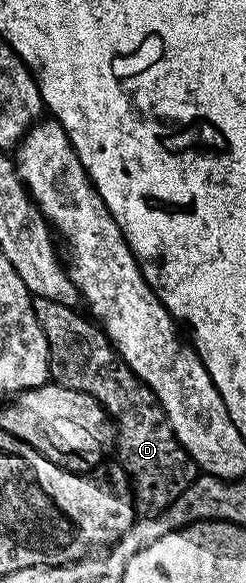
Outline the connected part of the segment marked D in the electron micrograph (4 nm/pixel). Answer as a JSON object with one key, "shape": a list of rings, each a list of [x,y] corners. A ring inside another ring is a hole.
{"shape":[[[32,298],[31,304],[35,310],[37,321],[47,338],[47,353],[49,356],[49,375],[54,382],[62,387],[77,389],[81,393],[89,393],[99,404],[107,410],[111,422],[115,424],[115,442],[117,444],[118,462],[125,468],[131,481],[131,492],[135,495],[136,516],[152,519],[161,512],[168,511],[193,485],[201,472],[195,462],[189,457],[189,453],[175,439],[173,429],[165,417],[162,407],[159,406],[157,397],[149,390],[147,384],[141,382],[125,365],[125,361],[115,352],[114,347],[107,342],[106,335],[86,314],[78,315],[75,307],[66,307],[57,301]]]}

